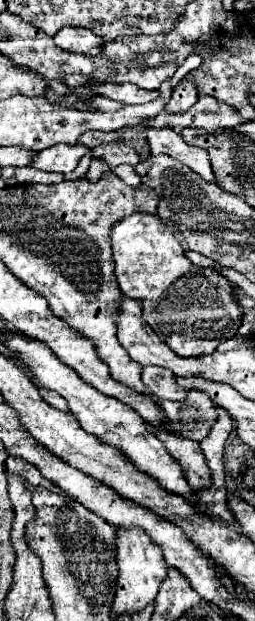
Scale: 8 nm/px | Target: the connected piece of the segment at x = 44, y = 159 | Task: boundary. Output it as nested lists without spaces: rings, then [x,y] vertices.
[[[53,145],[45,151],[37,153],[37,159],[33,159],[33,167],[41,171],[57,171],[57,173],[71,173],[81,157],[89,151],[85,145]]]

